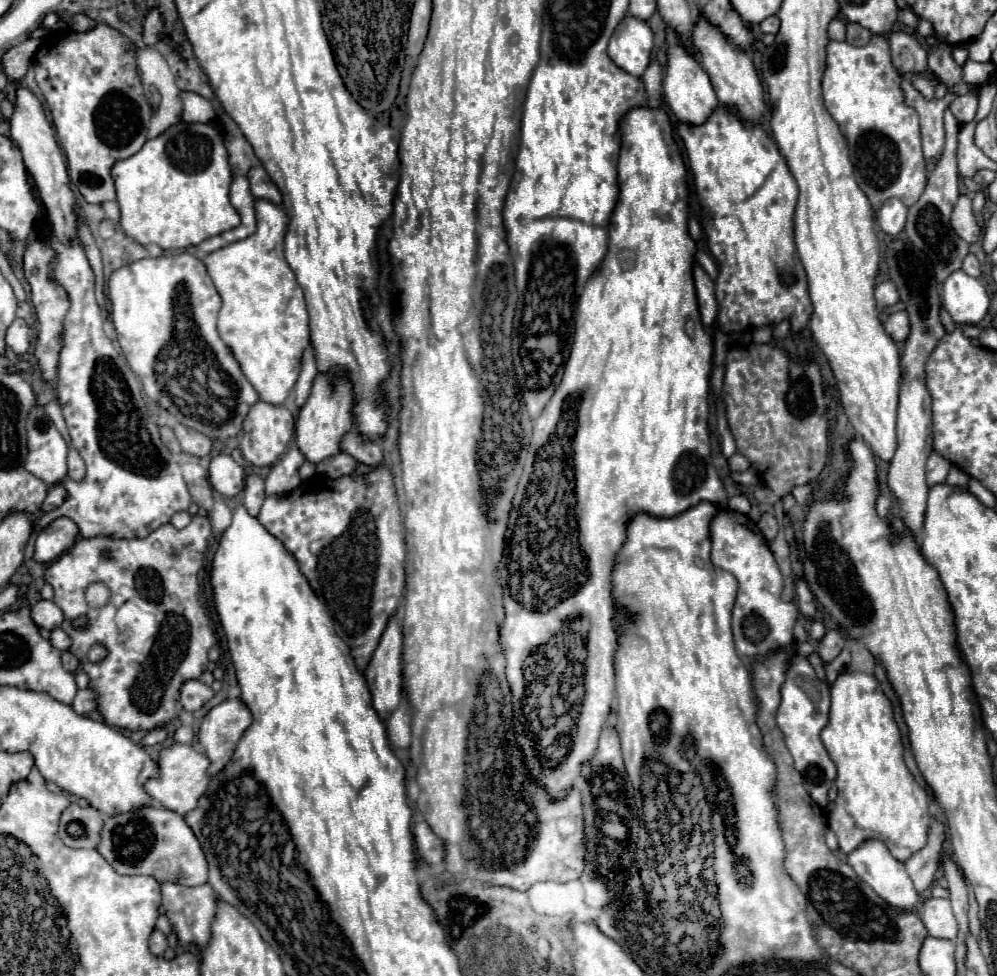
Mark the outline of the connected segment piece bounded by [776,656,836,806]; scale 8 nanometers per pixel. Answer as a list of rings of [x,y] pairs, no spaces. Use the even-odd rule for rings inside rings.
[[[796,656],[792,660],[792,668],[786,672],[786,682],[782,684],[782,702],[776,712],[778,728],[784,734],[784,742],[794,758],[796,770],[804,778],[804,786],[812,800],[820,806],[828,804],[828,790],[836,778],[836,766],[830,760],[822,740],[820,732],[828,724],[828,710],[830,710],[830,688],[816,678],[814,668],[804,656]]]

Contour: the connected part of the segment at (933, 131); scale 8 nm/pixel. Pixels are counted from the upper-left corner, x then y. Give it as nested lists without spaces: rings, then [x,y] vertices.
[[[904,82],[906,100],[920,114],[920,134],[924,146],[924,158],[936,158],[944,148],[944,122],[942,114],[946,108],[946,100],[926,100],[910,82]]]

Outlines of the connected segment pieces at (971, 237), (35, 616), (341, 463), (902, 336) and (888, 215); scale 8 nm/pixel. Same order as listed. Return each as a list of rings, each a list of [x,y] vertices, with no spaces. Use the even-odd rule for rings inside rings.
[[[962,194],[958,198],[958,202],[952,210],[952,228],[968,244],[972,244],[980,238],[980,226],[976,222],[976,216],[972,214],[972,200],[966,194]]]
[[[40,600],[30,608],[30,612],[32,612],[32,620],[46,630],[54,630],[64,622],[62,610],[52,600]]]
[[[336,454],[332,458],[326,458],[324,462],[318,462],[316,470],[328,474],[330,478],[338,478],[344,474],[352,474],[356,470],[356,460],[348,454]]]
[[[904,310],[890,314],[884,320],[884,330],[886,334],[894,340],[894,342],[902,342],[906,340],[906,336],[910,334],[910,326],[908,326],[908,314]]]
[[[890,198],[888,202],[884,202],[884,206],[876,212],[876,222],[878,226],[886,232],[886,234],[900,234],[904,230],[906,224],[906,214],[908,208],[898,200],[898,198]]]

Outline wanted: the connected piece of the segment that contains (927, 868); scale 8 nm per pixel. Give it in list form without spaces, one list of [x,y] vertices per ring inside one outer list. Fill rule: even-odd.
[[[934,820],[928,828],[928,842],[924,848],[920,848],[908,862],[904,862],[906,872],[910,874],[914,888],[918,892],[924,892],[934,884],[936,872],[940,868],[940,854],[942,854],[942,844],[946,840],[944,826],[940,820]]]

